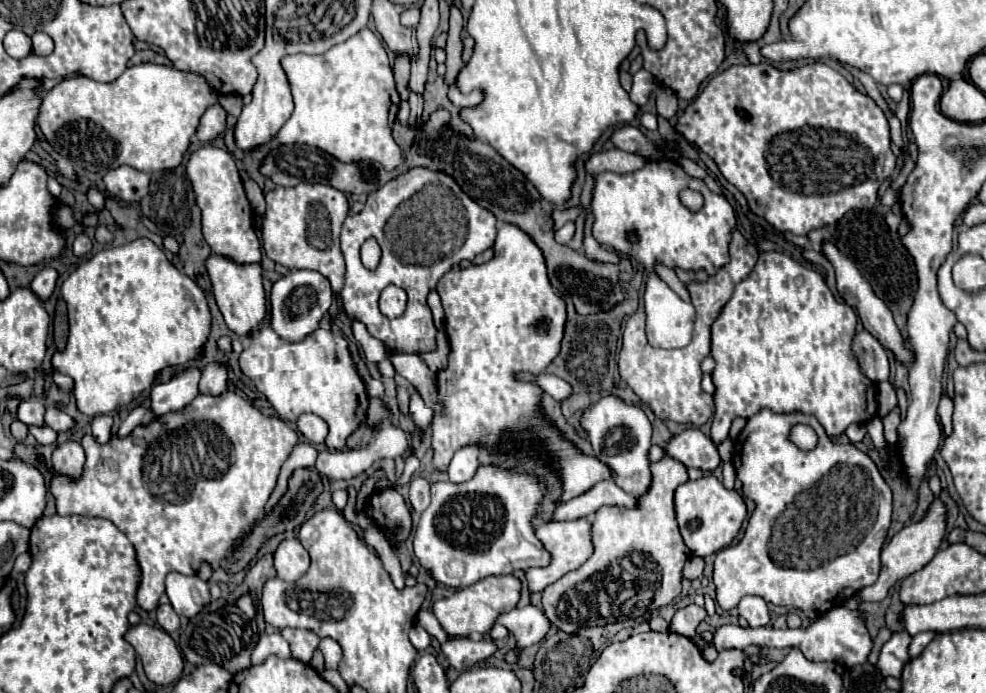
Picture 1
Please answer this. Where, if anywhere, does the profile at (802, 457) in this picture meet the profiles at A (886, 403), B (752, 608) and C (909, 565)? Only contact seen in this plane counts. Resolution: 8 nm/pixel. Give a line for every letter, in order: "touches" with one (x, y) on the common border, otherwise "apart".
A: apart
B: touches (752, 594)
C: touches (876, 578)

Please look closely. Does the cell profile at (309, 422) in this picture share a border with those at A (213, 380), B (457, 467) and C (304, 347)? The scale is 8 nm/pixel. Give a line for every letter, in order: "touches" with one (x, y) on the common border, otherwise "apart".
A: apart
B: apart
C: touches (320, 417)

